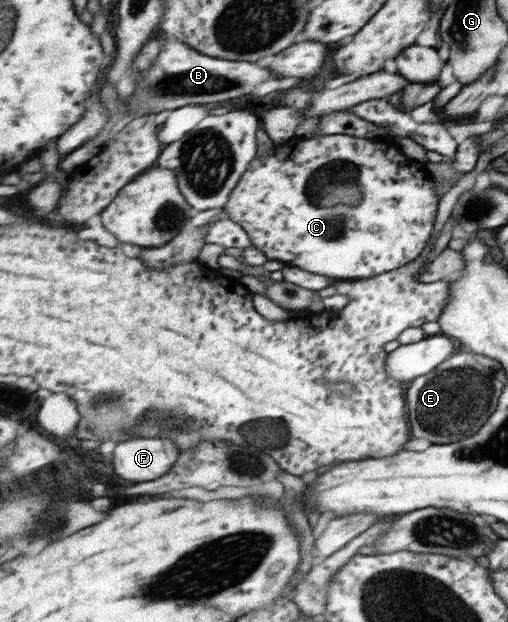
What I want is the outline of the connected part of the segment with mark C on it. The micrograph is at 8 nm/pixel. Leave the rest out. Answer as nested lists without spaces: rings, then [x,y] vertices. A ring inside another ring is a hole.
[[[326,135],[326,137],[308,139],[308,141],[294,141],[294,145],[274,145],[268,155],[257,155],[251,161],[250,169],[242,175],[242,179],[229,195],[226,210],[229,218],[240,224],[249,233],[253,246],[263,251],[268,259],[274,259],[284,265],[296,266],[310,273],[359,282],[361,279],[368,279],[401,268],[418,256],[424,255],[429,244],[428,239],[434,229],[436,215],[438,215],[439,198],[433,175],[427,171],[424,163],[410,159],[399,148],[394,149],[394,145],[388,147],[384,143],[374,143],[374,141],[362,139],[362,137]]]

